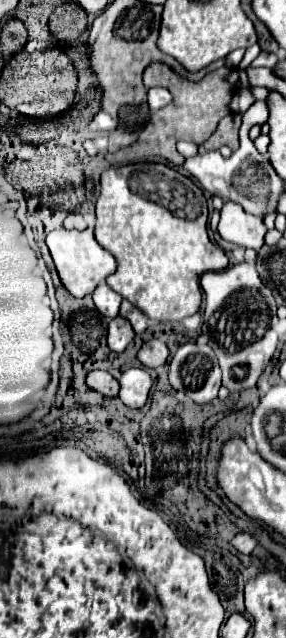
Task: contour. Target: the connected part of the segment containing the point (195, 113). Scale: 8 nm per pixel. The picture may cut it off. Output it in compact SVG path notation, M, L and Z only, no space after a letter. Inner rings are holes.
M151 63L145 73L143 73L143 83L145 87L153 87L153 85L161 85L167 87L167 91L171 91L173 95L173 103L169 103L167 107L153 111L147 125L143 127L143 131L137 135L137 141L125 149L121 149L117 153L117 157L113 159L113 163L135 163L135 161L143 161L149 157L161 157L173 165L183 165L185 157L179 155L177 151L177 143L179 141L191 141L201 145L203 141L207 141L211 137L211 133L217 129L217 123L229 115L229 101L235 93L235 89L227 83L225 75L229 69L221 67L215 69L211 73L207 73L201 81L191 83L179 75L175 75L167 65L161 63Z

